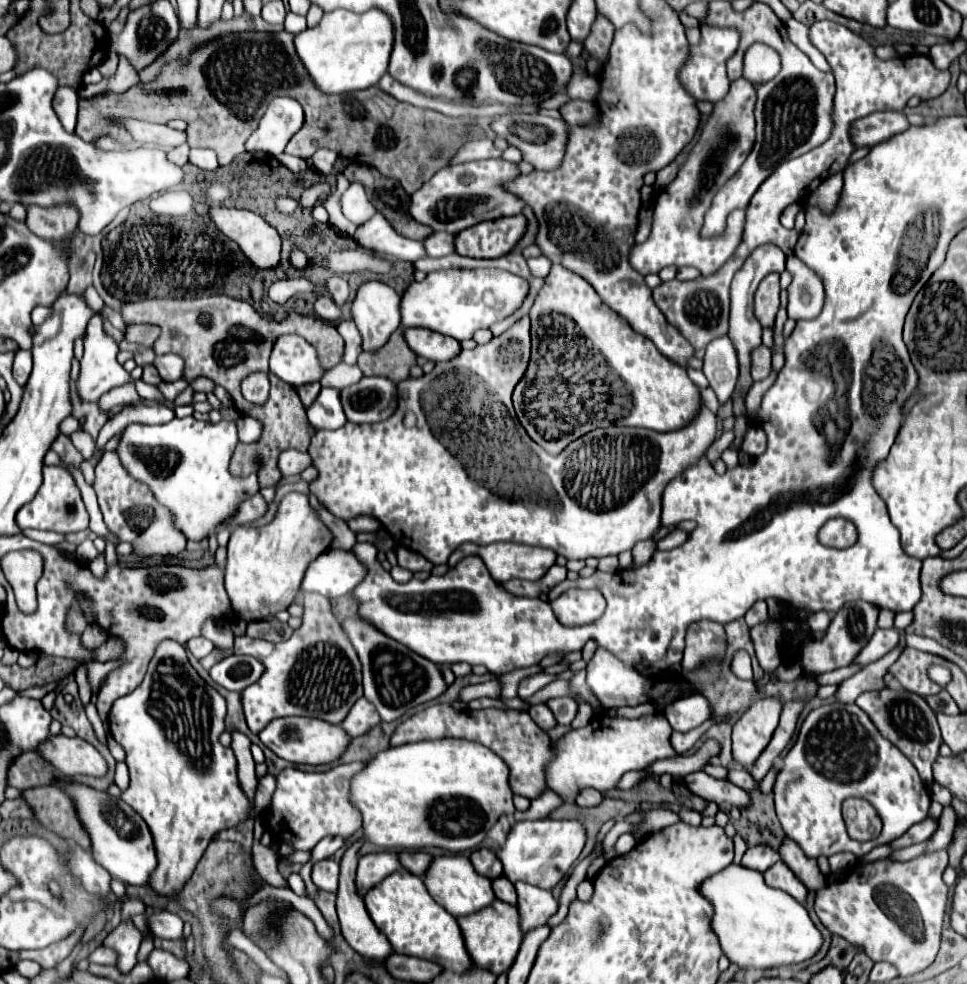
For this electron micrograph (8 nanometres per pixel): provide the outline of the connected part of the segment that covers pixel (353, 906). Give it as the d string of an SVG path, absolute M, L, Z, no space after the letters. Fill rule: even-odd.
M356 841L354 845L348 847L348 851L344 853L342 861L340 861L340 889L338 889L338 899L336 899L336 911L338 911L338 919L340 919L340 927L342 927L342 937L346 939L346 943L360 955L376 959L376 961L386 961L388 955L392 955L392 945L388 943L388 939L376 929L376 925L372 923L372 919L368 917L368 911L364 907L362 897L356 891L356 863L358 863L358 847L362 841Z

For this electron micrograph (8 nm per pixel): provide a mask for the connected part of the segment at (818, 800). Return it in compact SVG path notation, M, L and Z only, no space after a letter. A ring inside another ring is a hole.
M826 703L804 719L798 739L784 757L784 767L776 777L774 801L786 837L796 841L806 857L816 859L842 851L860 857L878 845L898 839L912 825L928 817L932 799L914 765L910 765L900 749L876 733L872 721L854 703ZM818 769L826 769L826 775ZM858 793L876 807L884 825L882 833L866 843L850 839L840 813L842 801Z

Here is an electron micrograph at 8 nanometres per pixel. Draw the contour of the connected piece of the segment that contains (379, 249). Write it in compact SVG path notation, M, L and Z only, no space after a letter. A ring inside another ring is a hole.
M374 213L364 225L360 225L354 233L354 241L362 245L364 249L370 249L376 255L382 257L396 257L400 261L416 263L422 257L428 257L424 251L424 245L420 241L412 241L404 235L400 235L390 221L382 213Z

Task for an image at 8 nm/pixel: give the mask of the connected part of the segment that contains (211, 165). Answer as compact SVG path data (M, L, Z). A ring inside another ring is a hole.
M190 149L190 163L200 169L218 169L218 159L212 149Z

